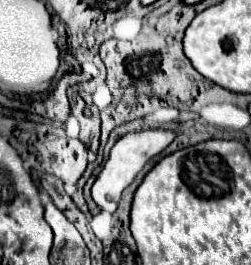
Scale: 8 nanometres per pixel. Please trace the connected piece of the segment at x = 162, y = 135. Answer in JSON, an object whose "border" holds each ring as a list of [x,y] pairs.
{"border":[[[143,129],[143,131],[127,133],[121,139],[117,139],[117,143],[113,145],[113,149],[109,153],[109,161],[103,165],[101,173],[97,175],[97,181],[91,187],[93,201],[101,209],[113,213],[117,209],[117,205],[119,205],[119,199],[121,199],[123,189],[135,179],[135,175],[145,167],[145,163],[151,157],[159,155],[173,139],[175,139],[175,131],[169,131],[169,129]]]}

